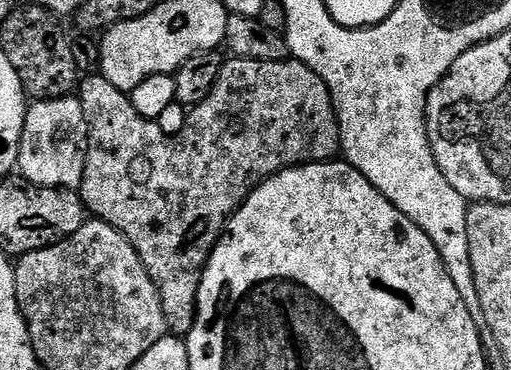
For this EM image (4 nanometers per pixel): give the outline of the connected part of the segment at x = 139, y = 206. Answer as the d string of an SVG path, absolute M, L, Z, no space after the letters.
M233 56L222 61L211 96L188 111L185 127L172 136L164 134L154 119L139 116L132 97L115 88L100 72L84 75L75 96L83 104L89 129L89 151L79 187L81 199L96 221L111 224L135 248L161 297L165 328L173 336L187 336L191 332L205 265L229 217L243 205L249 193L290 166L331 162L342 153L341 125L331 92L314 70L296 60L264 62Z

